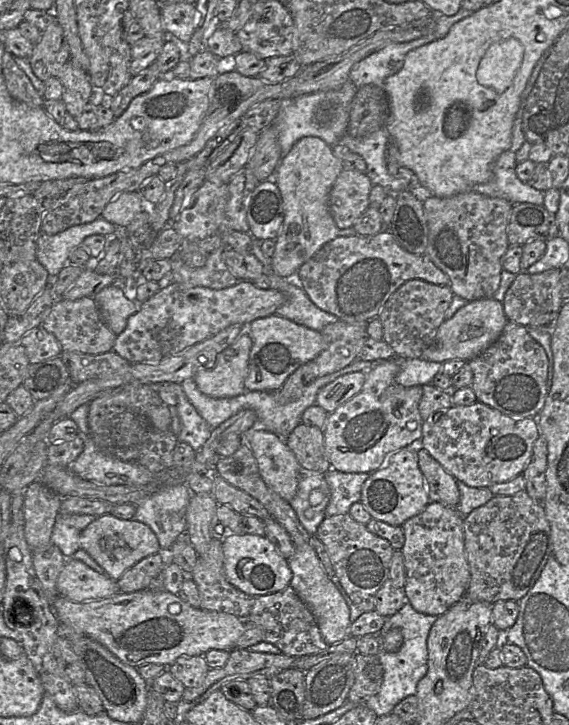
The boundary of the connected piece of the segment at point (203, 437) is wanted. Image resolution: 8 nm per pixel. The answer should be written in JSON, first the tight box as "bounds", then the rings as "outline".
{"bounds":[175,395,212,452],"outline":[[[175,395],[175,397],[180,419],[178,441],[189,444],[197,452],[209,438],[212,428],[197,413],[185,395]]]}

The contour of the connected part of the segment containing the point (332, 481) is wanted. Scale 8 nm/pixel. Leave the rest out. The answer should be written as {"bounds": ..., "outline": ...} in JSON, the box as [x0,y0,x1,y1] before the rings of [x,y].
{"bounds":[325,469,370,516],"outline":[[[330,469],[325,474],[330,488],[330,501],[325,516],[349,513],[352,504],[361,500],[362,488],[369,475],[370,473],[344,473]]]}

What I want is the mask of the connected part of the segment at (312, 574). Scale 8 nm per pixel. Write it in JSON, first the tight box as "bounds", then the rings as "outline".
{"bounds":[288,543,350,645],"outline":[[[310,543],[304,545],[296,545],[293,555],[288,558],[289,567],[292,571],[292,580],[290,586],[295,590],[300,599],[306,604],[314,615],[317,625],[320,629],[322,638],[327,645],[339,643],[350,635],[350,610],[340,593],[337,586],[327,575],[316,551]]]}

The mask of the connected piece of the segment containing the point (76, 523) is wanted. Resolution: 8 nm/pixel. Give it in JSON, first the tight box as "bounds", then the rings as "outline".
{"bounds":[51,514,96,558],"outline":[[[60,514],[56,518],[51,543],[56,545],[66,558],[72,558],[79,548],[81,532],[96,516],[86,514]]]}

